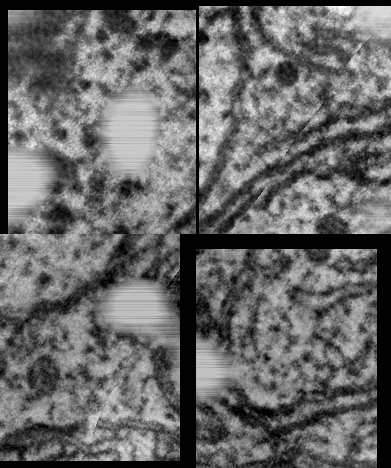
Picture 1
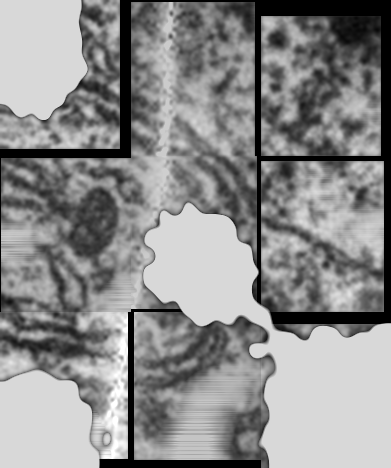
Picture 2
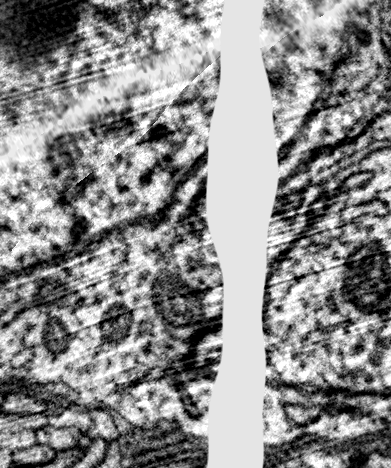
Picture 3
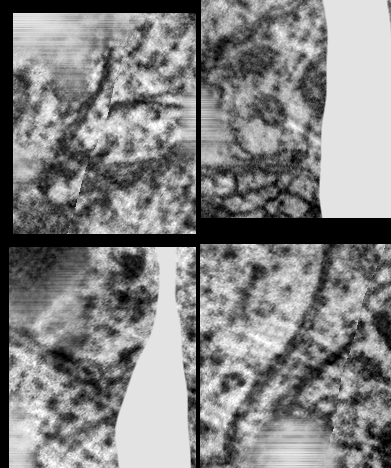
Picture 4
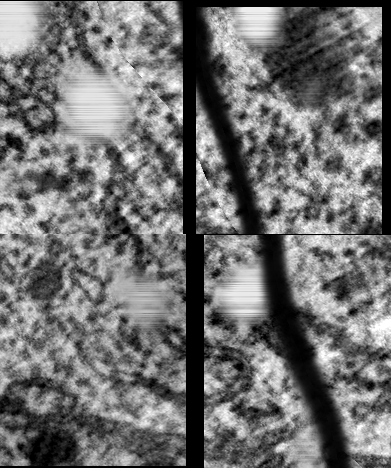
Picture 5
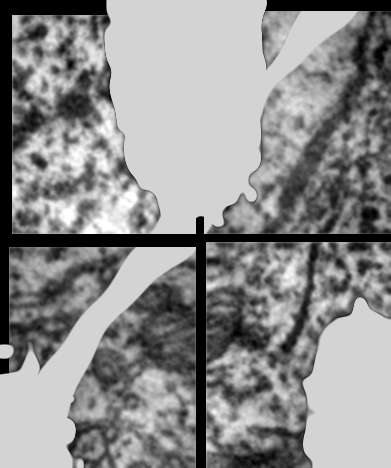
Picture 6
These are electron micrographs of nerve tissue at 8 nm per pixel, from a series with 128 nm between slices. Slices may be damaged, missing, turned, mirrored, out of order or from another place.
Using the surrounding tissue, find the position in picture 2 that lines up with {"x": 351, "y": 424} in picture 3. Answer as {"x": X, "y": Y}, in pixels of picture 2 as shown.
{"x": 90, "y": 371}

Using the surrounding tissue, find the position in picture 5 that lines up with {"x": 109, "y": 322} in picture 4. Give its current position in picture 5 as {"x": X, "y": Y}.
{"x": 245, "y": 125}

